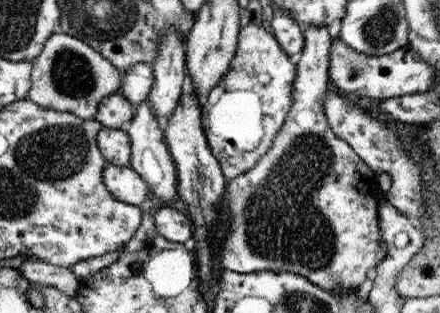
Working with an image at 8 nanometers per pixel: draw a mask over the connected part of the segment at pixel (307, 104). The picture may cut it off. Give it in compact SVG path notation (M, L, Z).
M315 24L304 29L305 33L305 47L302 51L302 56L297 62L298 75L295 77L294 82L294 105L292 111L286 119L286 123L283 125L279 134L274 139L274 143L271 149L267 153L263 154L263 157L259 158L259 162L253 166L248 172L241 174L231 180L227 180L227 198L225 201L229 203L229 215L227 215L227 235L223 242L220 242L219 247L219 261L221 261L221 267L237 273L250 273L254 274L257 271L269 270L274 272L291 272L297 275L305 276L310 279L311 283L321 286L323 290L327 290L333 294L333 296L341 296L341 293L359 291L361 284L365 281L367 275L372 274L372 270L379 266L379 263L385 259L388 255L388 249L386 249L385 240L381 240L381 228L379 228L379 212L377 212L377 205L379 205L379 199L386 197L386 193L380 191L378 174L373 172L369 168L367 161L363 160L362 156L359 156L354 148L350 146L343 138L339 138L333 133L333 129L330 127L329 121L326 119L325 113L322 111L323 98L325 98L325 91L329 87L330 81L330 53L331 47L334 43L331 33L329 33L329 26L323 26L323 24Z

